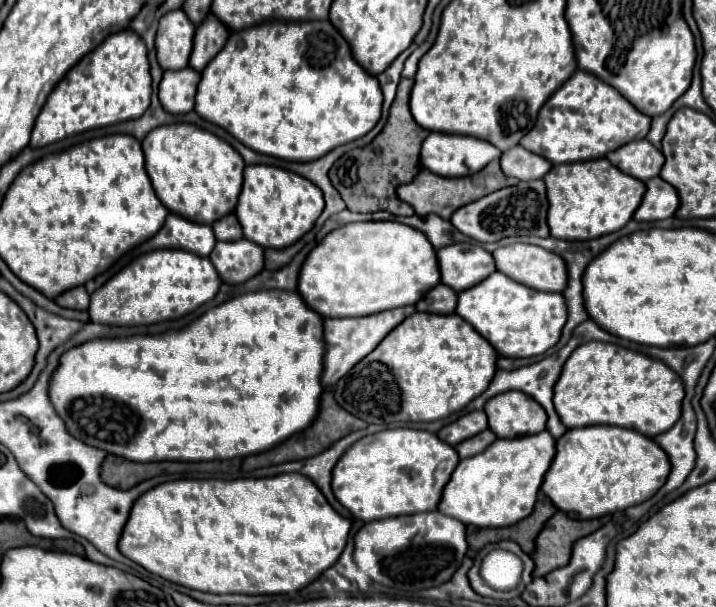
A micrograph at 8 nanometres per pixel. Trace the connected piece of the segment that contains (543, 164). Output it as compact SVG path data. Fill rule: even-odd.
M516 146L500 156L500 168L506 176L518 180L538 180L544 178L544 174L552 168L552 164L538 154L526 152L526 148Z

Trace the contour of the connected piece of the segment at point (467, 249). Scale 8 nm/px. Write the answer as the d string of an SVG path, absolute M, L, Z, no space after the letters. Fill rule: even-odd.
M458 242L438 250L442 282L456 292L476 286L496 270L494 256L478 244Z

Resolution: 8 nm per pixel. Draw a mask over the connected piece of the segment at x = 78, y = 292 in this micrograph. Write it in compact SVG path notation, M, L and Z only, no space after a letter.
M78 286L78 288L72 288L68 292L64 292L62 296L56 298L56 304L62 306L62 308L70 308L70 310L86 310L88 308L88 292L84 286Z

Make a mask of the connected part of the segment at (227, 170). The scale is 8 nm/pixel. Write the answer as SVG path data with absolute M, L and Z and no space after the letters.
M170 124L152 130L142 140L142 150L156 196L170 212L208 226L234 212L246 164L228 142L194 124Z

